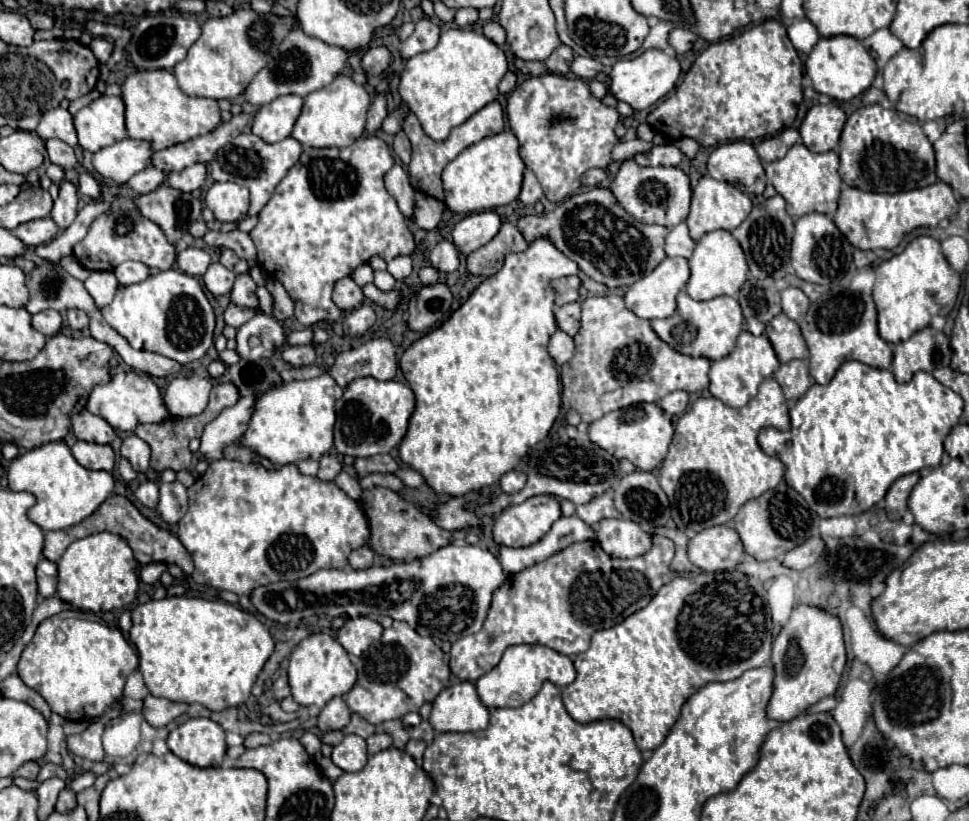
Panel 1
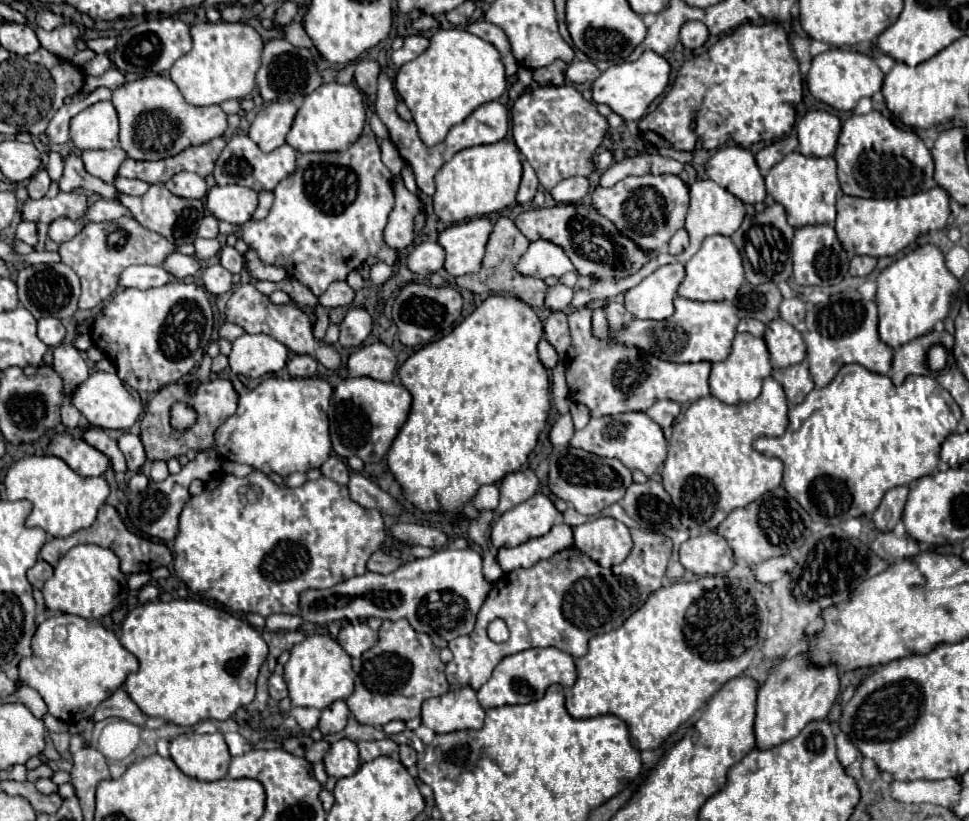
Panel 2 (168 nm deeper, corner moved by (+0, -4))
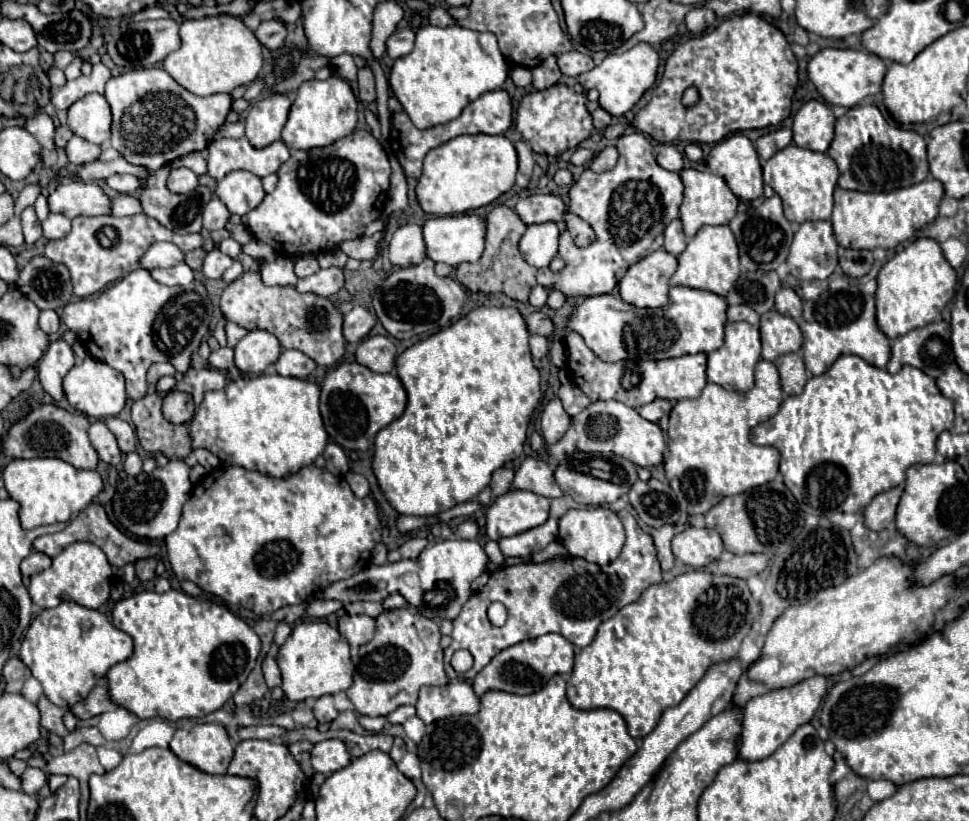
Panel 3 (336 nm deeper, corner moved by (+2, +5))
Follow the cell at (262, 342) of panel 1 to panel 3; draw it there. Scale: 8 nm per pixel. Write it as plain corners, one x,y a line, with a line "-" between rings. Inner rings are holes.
252,330
234,346
234,362
246,374
262,374
278,360
280,352
280,340
274,334
266,330

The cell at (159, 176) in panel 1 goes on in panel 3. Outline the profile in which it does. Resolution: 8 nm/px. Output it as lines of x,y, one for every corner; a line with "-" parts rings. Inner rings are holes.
116,174
116,176
110,176
106,180
106,184
116,190
116,192
122,192
122,194
134,194
138,188
140,188
140,180
132,174

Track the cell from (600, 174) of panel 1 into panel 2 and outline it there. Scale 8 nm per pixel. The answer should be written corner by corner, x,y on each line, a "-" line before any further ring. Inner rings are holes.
570,177
558,183
550,195
554,197
556,203
576,203
582,197
586,197
590,191
590,183
586,177

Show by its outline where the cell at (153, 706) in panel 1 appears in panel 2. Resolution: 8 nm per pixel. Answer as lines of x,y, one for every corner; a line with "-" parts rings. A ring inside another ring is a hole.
118,689
108,699
104,699
92,715
94,721
102,721
108,717
118,717
118,719
130,721
134,725
142,725
146,721
146,715
138,709
138,705
128,697
128,693
124,689

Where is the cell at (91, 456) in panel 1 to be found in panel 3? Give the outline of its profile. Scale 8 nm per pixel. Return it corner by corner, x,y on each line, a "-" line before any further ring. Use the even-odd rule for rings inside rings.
38,406
34,408
28,418
14,424
8,432
8,438
4,440
6,454
12,458
44,458
44,456
56,456
74,468
86,468
94,470
98,464
98,452
88,440
88,418
84,414
72,414
64,408
56,406

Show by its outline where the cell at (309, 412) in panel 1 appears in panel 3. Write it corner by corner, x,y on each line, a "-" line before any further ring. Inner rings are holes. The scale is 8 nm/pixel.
260,374
256,378
240,378
228,382
222,390
204,394
204,400
198,412
194,414
190,426
192,446
210,450
230,466
260,470
274,478
282,478
288,472
298,472
300,468
310,466
316,460
316,456
320,456
326,448
328,434
324,430
318,402
320,402
320,386
302,378

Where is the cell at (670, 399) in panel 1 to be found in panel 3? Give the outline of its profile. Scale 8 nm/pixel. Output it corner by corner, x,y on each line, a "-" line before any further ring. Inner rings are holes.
656,398
656,400
652,400
650,404
644,404
638,412
640,412
642,418
646,418
646,420
650,420
650,422
658,422
662,416
670,414
670,410
672,410
672,404
670,404
668,400

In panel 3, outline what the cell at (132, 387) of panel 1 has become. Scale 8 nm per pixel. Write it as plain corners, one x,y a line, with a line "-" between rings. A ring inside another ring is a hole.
92,356
84,358
78,366
74,366
66,378
64,378
64,392
66,392
66,400
70,402
72,408
76,408
78,412
86,414
86,416
94,416
94,418
108,418
108,416
118,416
124,406
126,406
126,382
124,376
110,368
108,364
94,360

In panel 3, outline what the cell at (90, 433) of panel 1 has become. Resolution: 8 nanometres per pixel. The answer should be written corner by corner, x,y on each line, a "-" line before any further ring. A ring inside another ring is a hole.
98,420
98,422
90,424
88,434
90,434
90,442
96,448
100,460
104,460
107,464
118,464
122,460
122,452
116,444
116,438
104,422

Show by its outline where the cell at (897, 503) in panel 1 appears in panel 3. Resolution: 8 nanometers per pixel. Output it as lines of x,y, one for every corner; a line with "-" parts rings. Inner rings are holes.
894,486
886,492
880,492
864,510
864,524
870,530
884,530
896,516
896,506
902,496
902,486

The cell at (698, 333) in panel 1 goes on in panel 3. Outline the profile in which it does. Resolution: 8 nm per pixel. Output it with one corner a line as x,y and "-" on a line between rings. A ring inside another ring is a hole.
684,286
670,288
670,302
664,308
636,308
612,294
584,298
568,318
566,330
576,330
590,350
606,362
628,358
628,350
644,360
662,360
684,354
710,354
724,346
728,304
722,296

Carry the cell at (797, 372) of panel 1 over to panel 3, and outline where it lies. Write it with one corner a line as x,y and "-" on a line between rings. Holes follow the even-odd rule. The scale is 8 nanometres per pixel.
794,352
794,354
784,354
780,358
774,360
774,366
780,372
780,380
782,380
782,390
786,396
792,394
800,394
810,378
804,360
802,360
802,352

